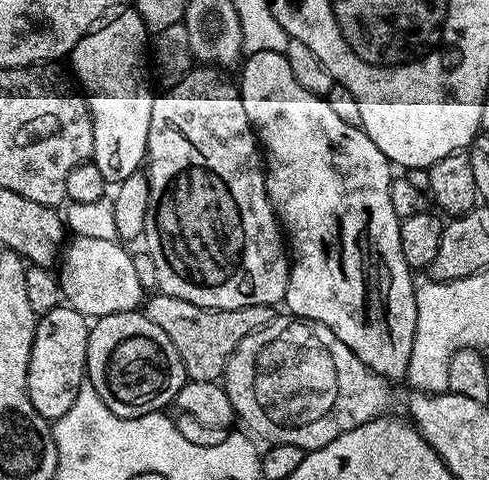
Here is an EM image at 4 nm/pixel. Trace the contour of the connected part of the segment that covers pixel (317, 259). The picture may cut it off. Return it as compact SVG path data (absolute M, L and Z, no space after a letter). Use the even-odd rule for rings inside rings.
M253 52L247 59L243 61L244 69L240 72L240 80L238 79L242 106L246 106L246 118L250 118L252 131L256 133L257 141L262 149L262 160L266 165L264 185L268 191L268 198L290 241L291 251L295 255L296 252L300 255L297 260L295 257L288 274L288 289L283 298L283 303L288 304L287 311L293 316L300 317L301 320L313 320L315 324L329 328L334 335L342 338L342 342L346 342L346 346L350 346L350 350L354 350L354 354L358 354L358 358L366 367L381 374L407 373L416 329L417 285L412 284L413 269L409 268L406 258L402 258L400 219L394 214L394 205L390 202L390 186L394 179L393 165L384 157L382 150L378 150L378 146L370 142L363 128L346 126L346 122L342 122L342 118L338 118L334 110L330 110L325 97L310 94L310 90L302 90L302 86L298 86L294 78L294 70L290 70L290 62L282 52Z

